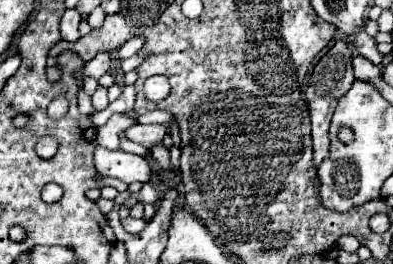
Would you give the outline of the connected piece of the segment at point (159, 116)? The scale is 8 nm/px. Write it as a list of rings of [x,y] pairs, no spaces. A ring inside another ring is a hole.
[[[154,110],[137,117],[136,121],[141,124],[161,124],[170,127],[173,130],[171,138],[173,142],[175,142],[175,146],[181,144],[179,128],[171,112],[167,112],[166,110]]]

